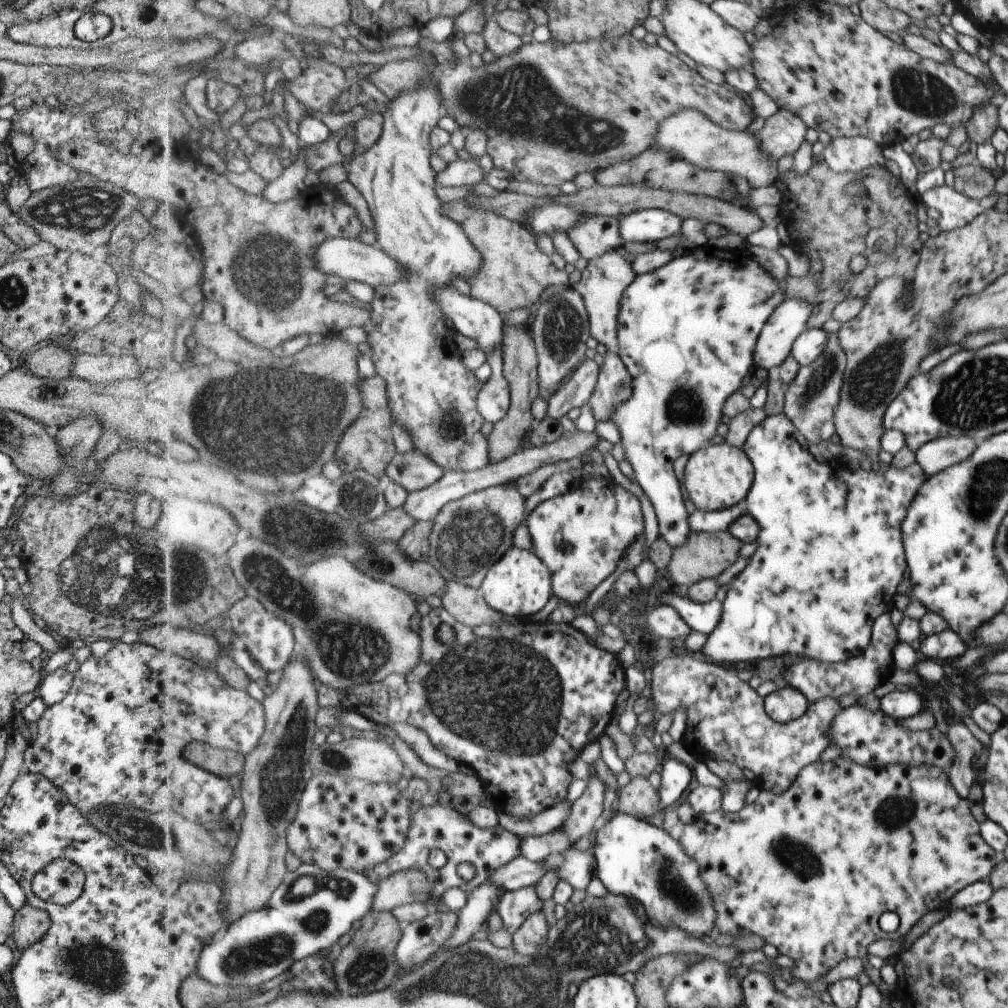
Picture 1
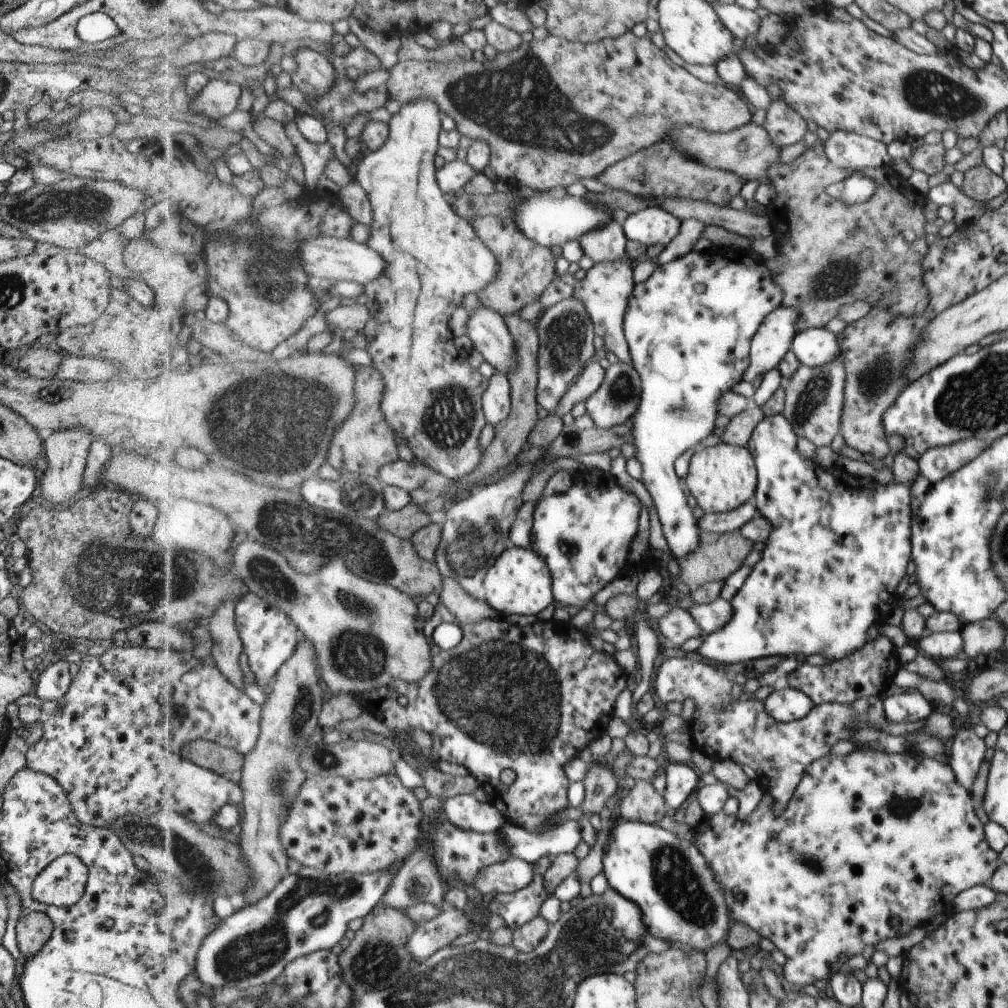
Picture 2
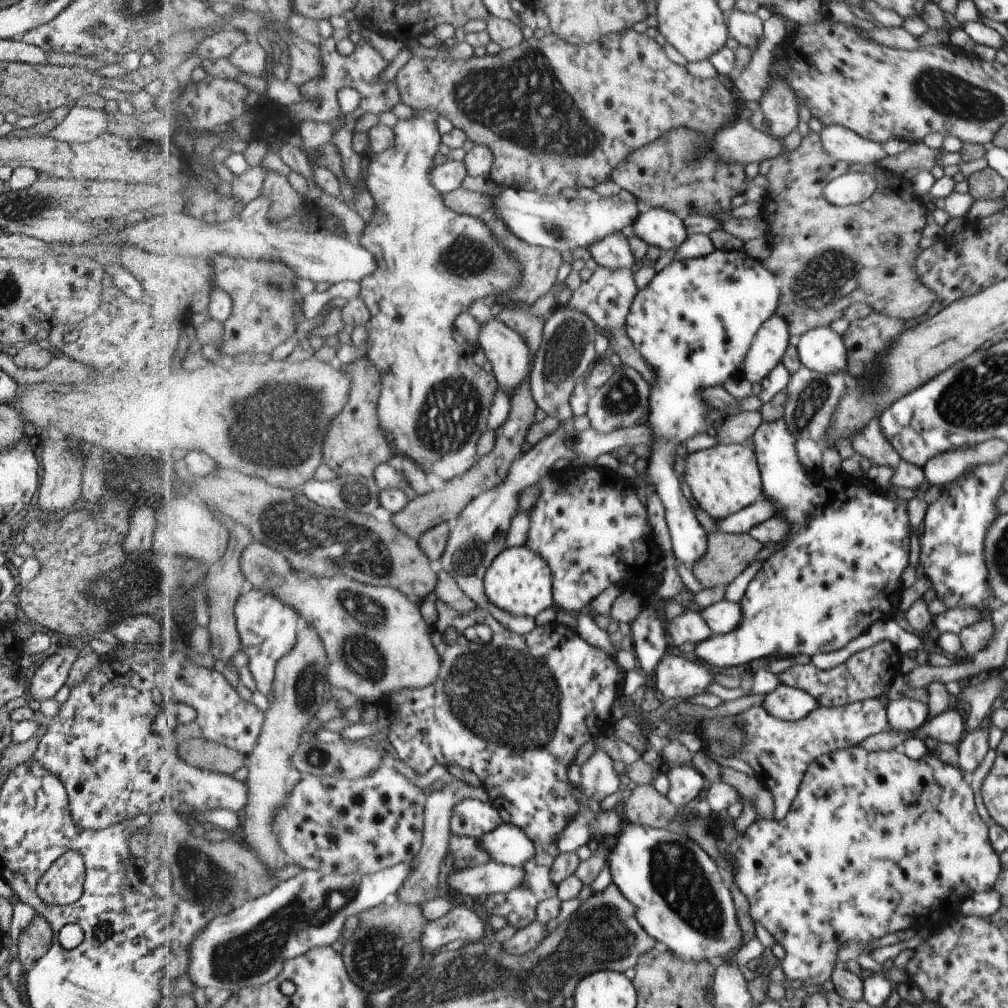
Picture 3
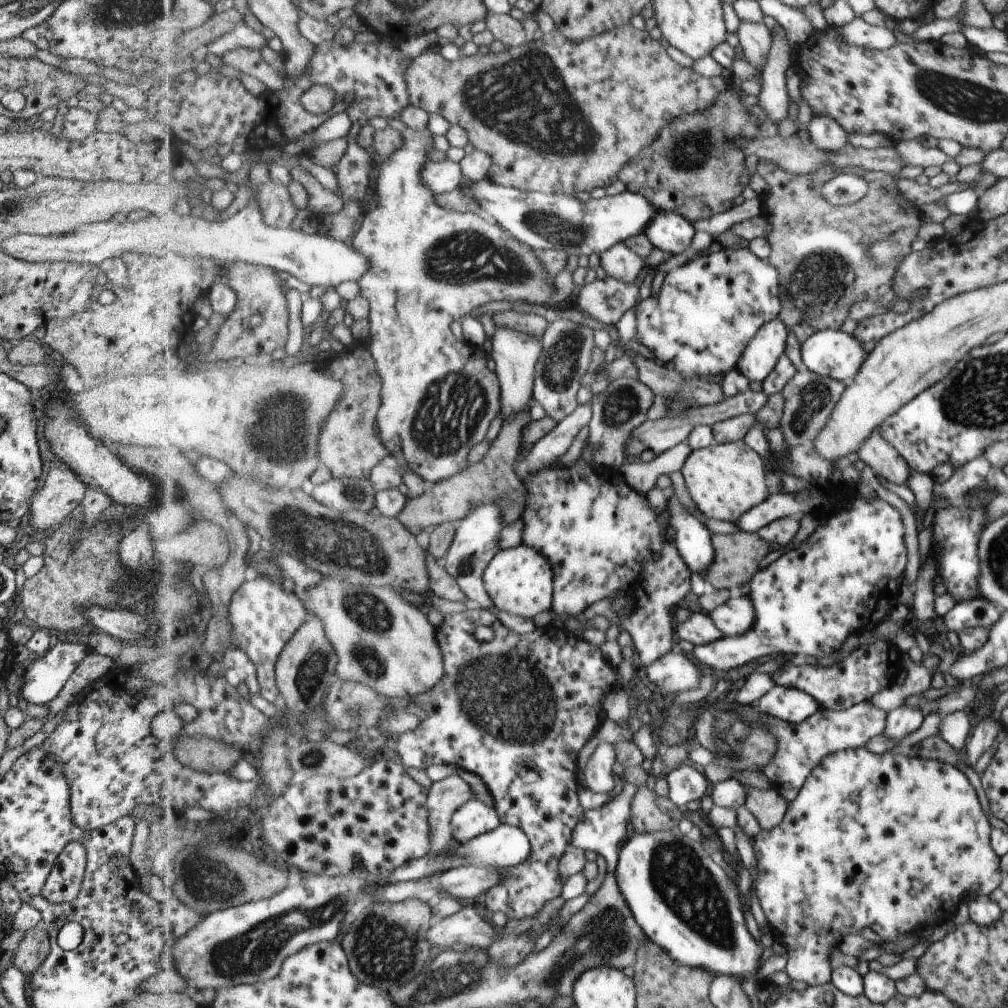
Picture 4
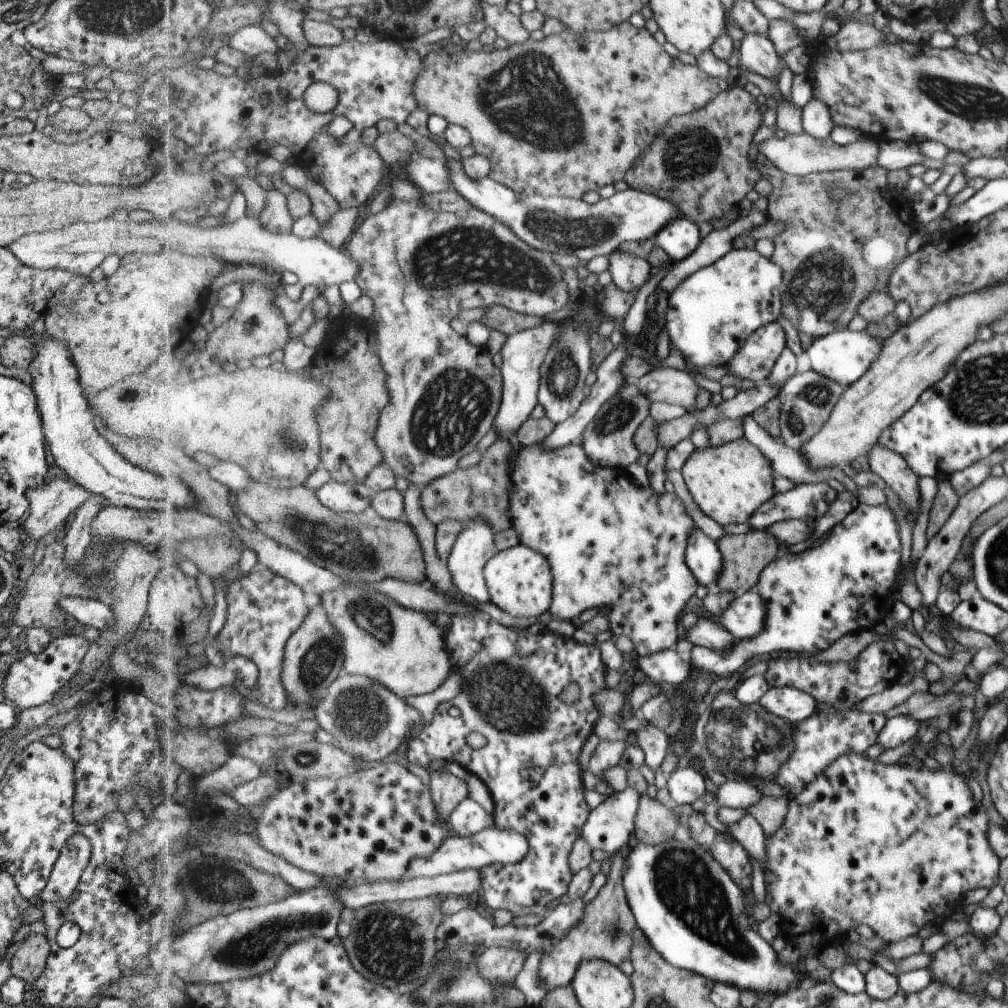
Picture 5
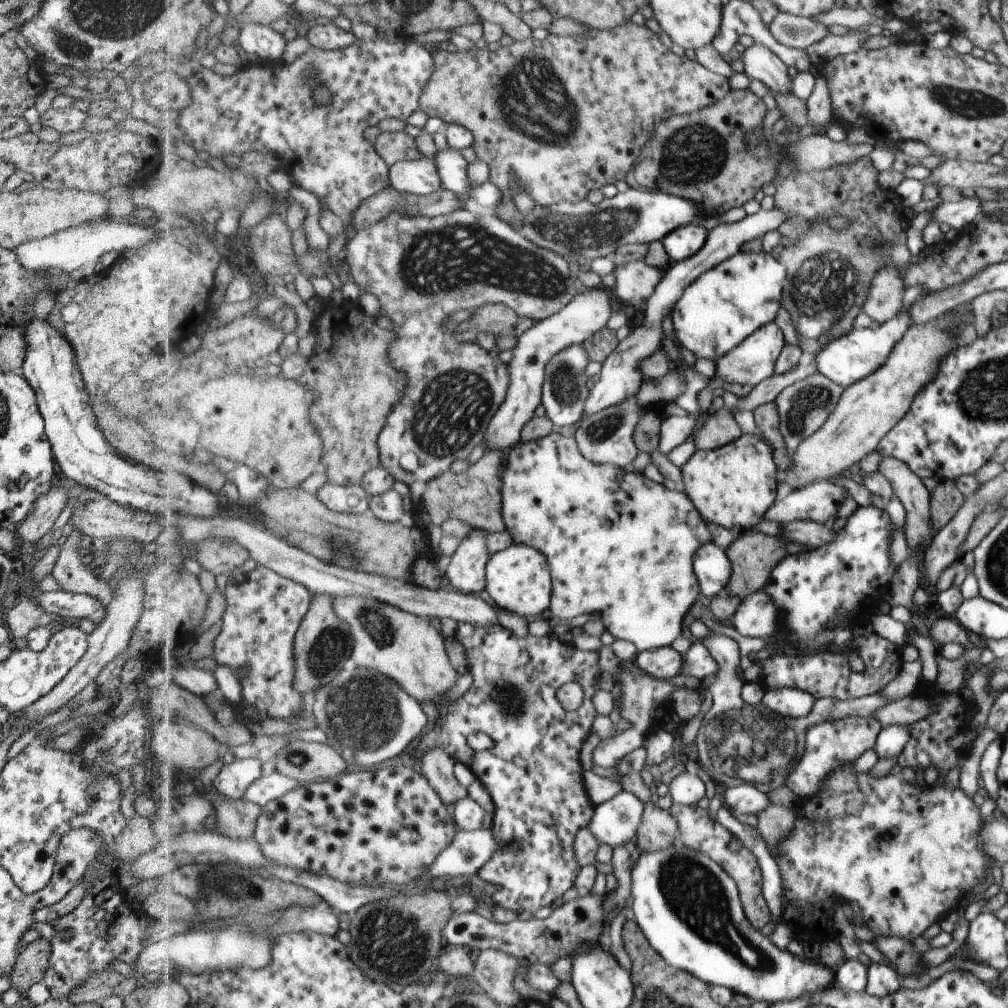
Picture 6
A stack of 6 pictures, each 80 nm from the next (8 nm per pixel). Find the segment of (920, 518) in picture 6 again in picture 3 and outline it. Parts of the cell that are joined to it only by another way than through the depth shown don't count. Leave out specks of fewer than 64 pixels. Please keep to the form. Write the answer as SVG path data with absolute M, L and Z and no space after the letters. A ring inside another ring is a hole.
M879 416L868 422L867 427L860 430L860 433L856 434L851 442L854 451L858 455L868 458L876 467L890 466L890 468L896 468L902 461L902 456L892 447L890 440L883 434Z

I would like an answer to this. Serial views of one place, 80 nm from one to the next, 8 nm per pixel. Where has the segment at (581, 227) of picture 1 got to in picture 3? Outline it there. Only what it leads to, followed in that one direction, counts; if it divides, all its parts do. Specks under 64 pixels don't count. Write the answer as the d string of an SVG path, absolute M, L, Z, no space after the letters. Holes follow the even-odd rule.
M629 232L606 233L604 241L592 246L590 252L599 266L611 270L618 270L618 268L637 269L641 264L634 256Z

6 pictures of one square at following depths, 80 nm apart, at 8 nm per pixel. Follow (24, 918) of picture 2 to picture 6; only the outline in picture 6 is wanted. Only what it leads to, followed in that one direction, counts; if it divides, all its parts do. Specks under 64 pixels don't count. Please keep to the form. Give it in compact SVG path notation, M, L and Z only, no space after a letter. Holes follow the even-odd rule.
M42 937L21 948L10 975L12 984L20 988L20 993L27 993L32 985L42 981L50 954L51 944Z

